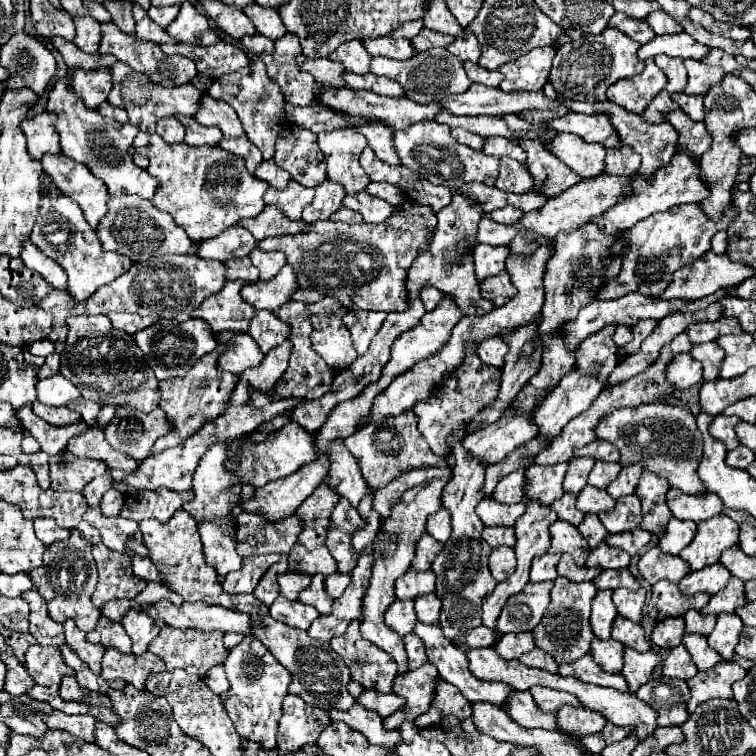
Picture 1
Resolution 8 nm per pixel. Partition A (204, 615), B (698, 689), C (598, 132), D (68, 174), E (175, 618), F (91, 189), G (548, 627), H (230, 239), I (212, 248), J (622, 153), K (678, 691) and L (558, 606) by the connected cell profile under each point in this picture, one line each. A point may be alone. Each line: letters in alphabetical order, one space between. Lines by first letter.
A E
B
C
D F
G L
H I
J
K

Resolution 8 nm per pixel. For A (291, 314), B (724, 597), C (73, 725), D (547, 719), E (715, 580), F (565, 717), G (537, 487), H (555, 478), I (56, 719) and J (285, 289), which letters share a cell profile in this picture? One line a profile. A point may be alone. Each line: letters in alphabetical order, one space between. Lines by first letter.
A
B
C I
D
E
F
G H
J

